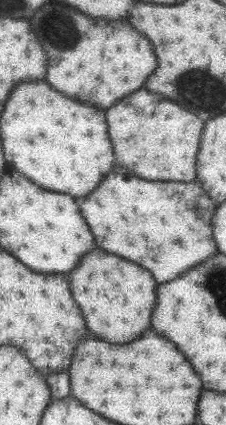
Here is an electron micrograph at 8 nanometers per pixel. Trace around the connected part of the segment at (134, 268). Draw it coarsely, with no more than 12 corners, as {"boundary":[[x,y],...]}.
{"boundary":[[96,249],[70,273],[88,329],[130,343],[150,327],[158,283]]}

